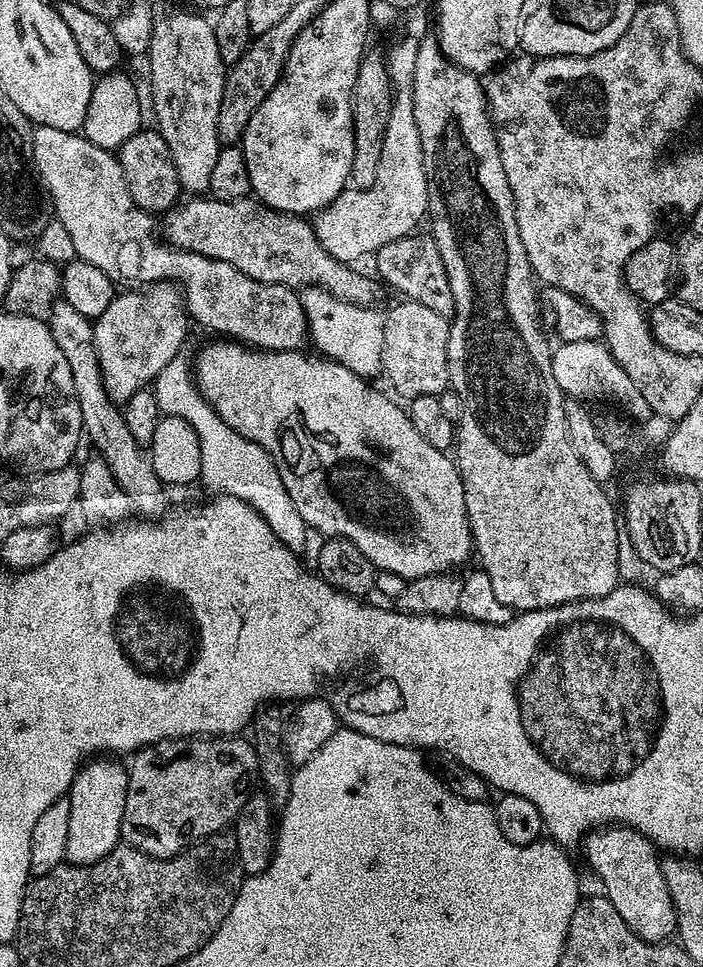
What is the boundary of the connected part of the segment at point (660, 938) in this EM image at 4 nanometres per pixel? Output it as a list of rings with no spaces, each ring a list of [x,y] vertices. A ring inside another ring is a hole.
[[[604,826],[584,837],[582,849],[594,875],[600,879],[603,895],[622,914],[622,922],[634,930],[647,944],[663,944],[673,939],[676,930],[676,911],[662,878],[661,857],[652,841],[634,828]]]

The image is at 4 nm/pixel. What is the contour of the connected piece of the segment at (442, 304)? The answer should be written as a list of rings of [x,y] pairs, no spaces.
[[[420,235],[404,236],[401,240],[390,242],[376,251],[374,261],[376,260],[377,273],[375,272],[375,275],[385,285],[388,283],[394,291],[401,292],[399,294],[401,297],[418,302],[422,306],[430,306],[434,314],[451,317],[456,311],[456,299],[448,285],[446,266],[442,262],[438,246],[431,235]]]

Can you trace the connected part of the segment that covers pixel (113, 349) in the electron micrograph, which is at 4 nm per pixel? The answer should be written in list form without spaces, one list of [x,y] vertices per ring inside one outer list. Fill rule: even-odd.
[[[171,282],[153,284],[143,290],[124,290],[112,299],[110,306],[92,325],[92,345],[98,354],[104,389],[113,404],[127,404],[137,390],[148,388],[160,372],[181,355],[180,347],[188,336],[188,324],[190,325],[190,317],[184,307],[184,297],[179,287]]]

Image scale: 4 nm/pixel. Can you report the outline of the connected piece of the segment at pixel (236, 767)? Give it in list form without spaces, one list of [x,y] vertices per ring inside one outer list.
[[[244,738],[160,740],[141,748],[131,760],[120,834],[123,843],[147,856],[178,856],[189,846],[223,833],[258,784],[255,750]]]

